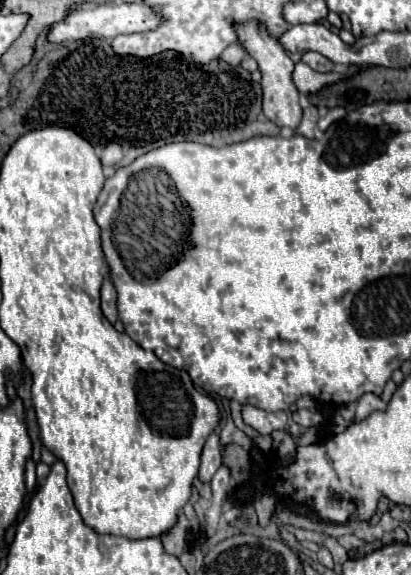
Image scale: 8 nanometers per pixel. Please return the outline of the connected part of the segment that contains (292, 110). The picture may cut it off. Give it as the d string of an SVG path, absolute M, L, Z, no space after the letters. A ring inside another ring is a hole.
M247 20L235 24L235 32L239 38L239 44L257 60L259 70L263 74L261 86L263 86L263 114L275 122L277 126L287 126L295 130L301 122L301 104L299 104L299 92L291 80L293 74L293 60L287 56L285 48L281 46L279 38L267 34L267 28L257 20Z

